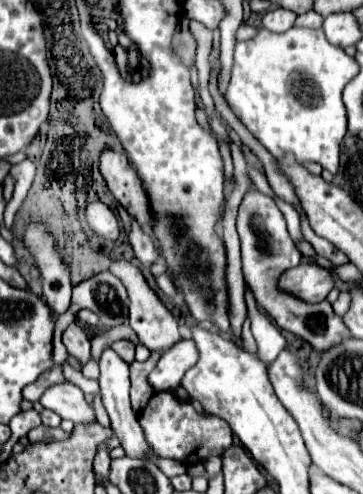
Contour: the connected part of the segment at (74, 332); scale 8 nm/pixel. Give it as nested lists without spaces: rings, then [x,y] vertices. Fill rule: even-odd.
[[[70,324],[70,328],[62,336],[62,342],[64,342],[68,354],[74,356],[82,366],[90,360],[90,340],[78,326]]]

